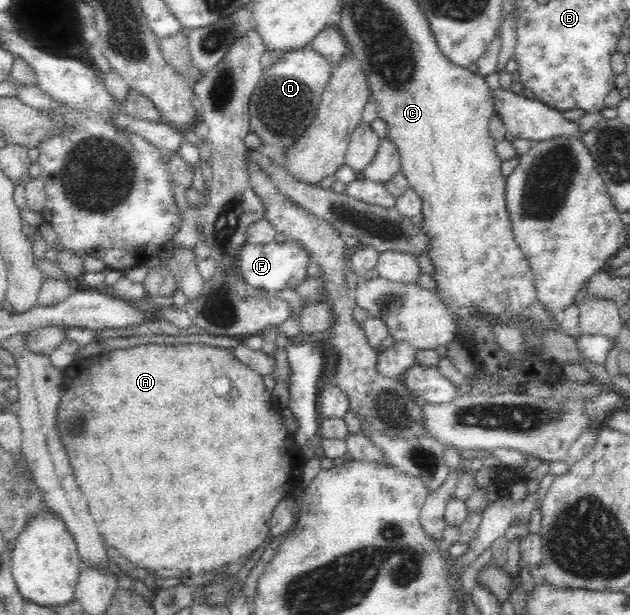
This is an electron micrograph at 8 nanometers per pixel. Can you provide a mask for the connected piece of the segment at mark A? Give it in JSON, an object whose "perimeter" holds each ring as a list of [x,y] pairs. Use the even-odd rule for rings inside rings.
{"perimeter":[[[138,345],[110,353],[85,357],[63,370],[62,397],[56,413],[56,431],[82,490],[89,510],[108,547],[116,548],[135,568],[178,569],[192,574],[222,568],[239,561],[248,551],[255,551],[269,532],[269,519],[281,499],[303,482],[305,457],[294,444],[290,428],[282,424],[282,408],[274,395],[266,391],[262,376],[243,365],[228,349],[190,345]]]}

